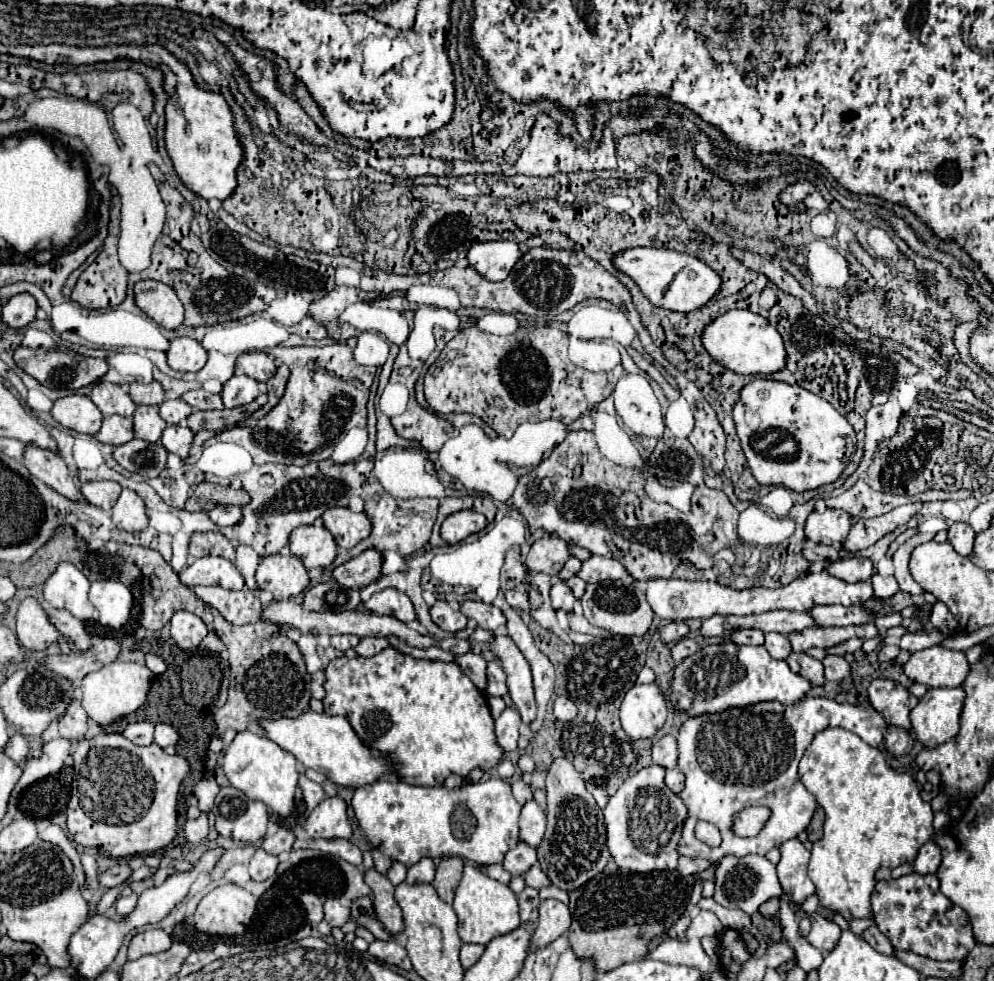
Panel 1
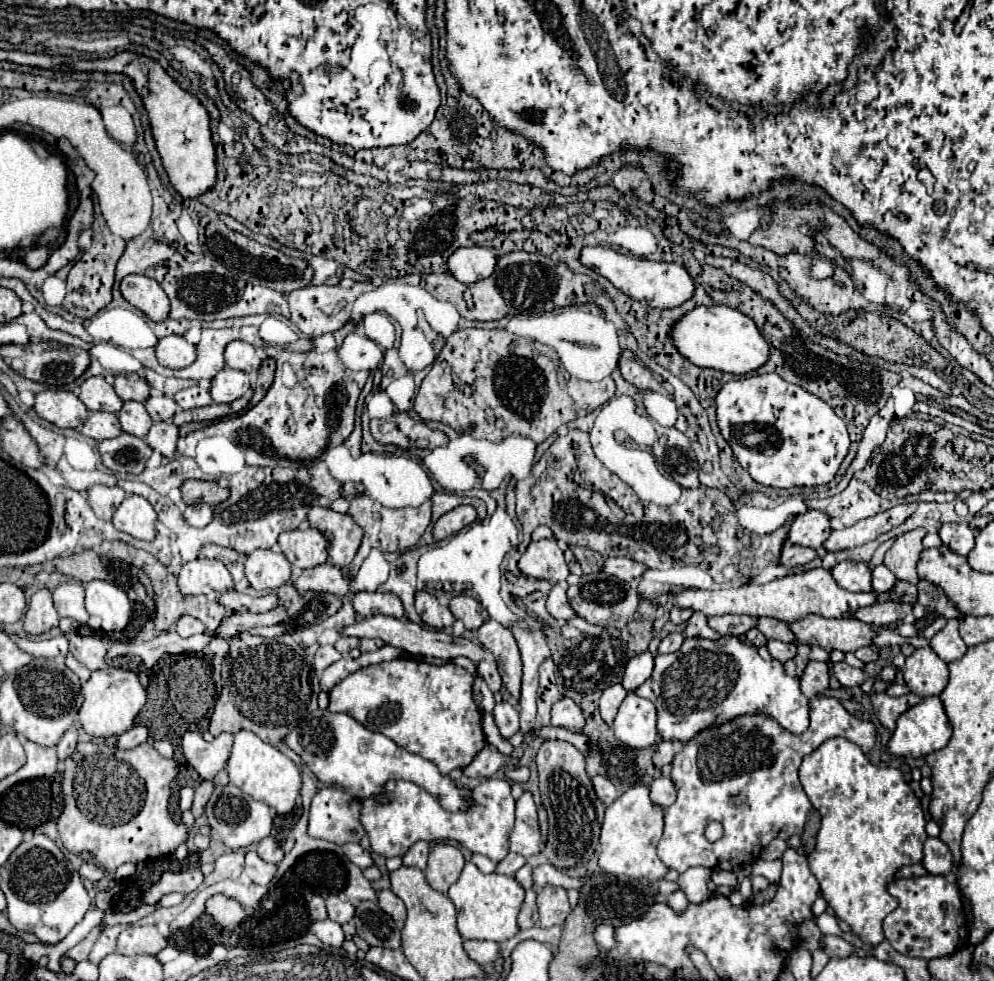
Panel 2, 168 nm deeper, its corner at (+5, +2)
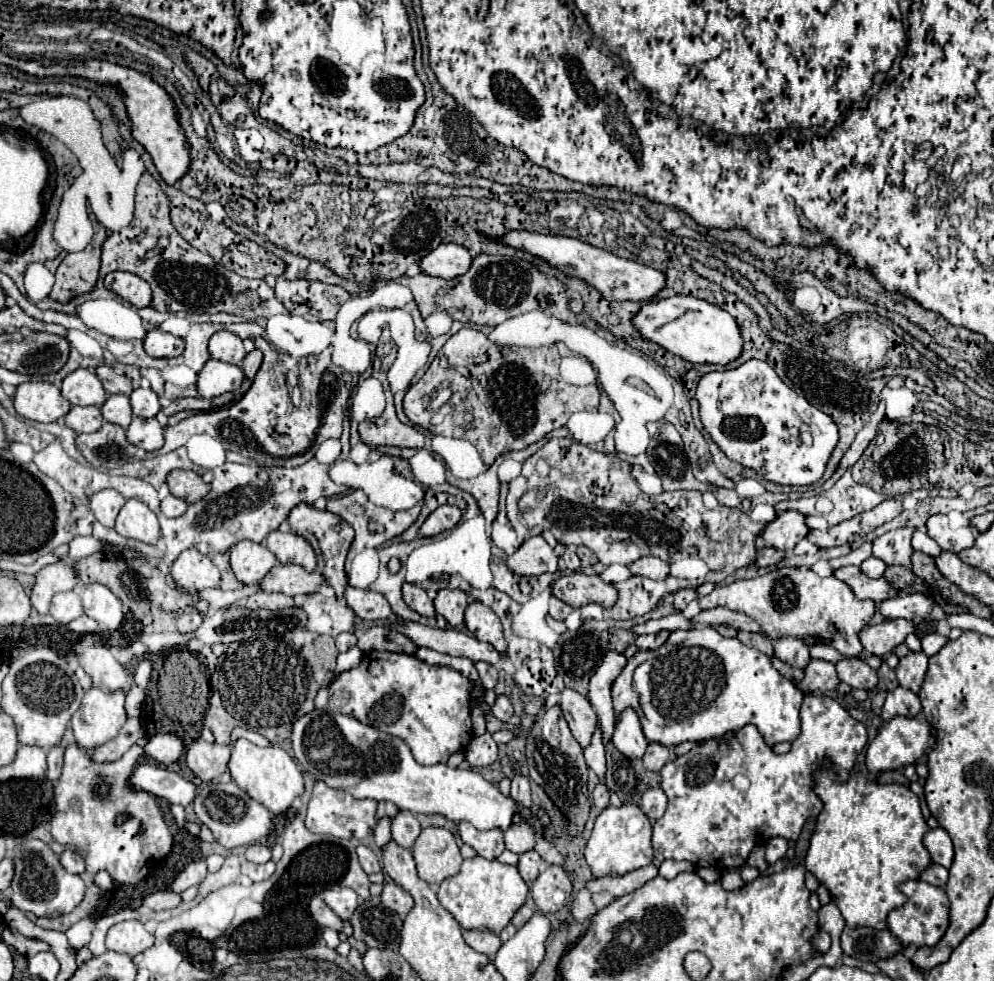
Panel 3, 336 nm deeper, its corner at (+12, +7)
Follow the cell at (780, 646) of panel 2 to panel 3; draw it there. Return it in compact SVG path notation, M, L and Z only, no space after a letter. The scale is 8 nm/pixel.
M777 639L773 647L775 647L775 657L779 657L791 667L805 669L811 661L809 647L801 639Z

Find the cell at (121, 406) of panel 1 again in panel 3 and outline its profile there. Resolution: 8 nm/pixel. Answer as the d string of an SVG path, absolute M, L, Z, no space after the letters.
M77 369L63 379L61 395L71 405L97 405L101 407L107 399L103 385L99 383L97 375L89 369Z

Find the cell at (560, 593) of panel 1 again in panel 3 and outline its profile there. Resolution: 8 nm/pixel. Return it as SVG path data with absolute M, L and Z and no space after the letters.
M551 597L551 599L549 599L549 615L551 615L553 619L563 621L571 611L575 611L571 605L567 605L567 603L563 603L563 601L555 599L555 597Z

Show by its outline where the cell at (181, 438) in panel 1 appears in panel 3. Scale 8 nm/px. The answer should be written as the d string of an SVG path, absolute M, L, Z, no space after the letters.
M133 417L131 425L127 427L127 441L145 451L157 451L163 447L163 427L157 423L155 417Z

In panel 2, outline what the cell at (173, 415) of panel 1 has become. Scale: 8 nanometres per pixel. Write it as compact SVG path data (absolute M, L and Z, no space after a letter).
M150 396L146 402L144 402L148 414L152 416L154 422L160 422L160 420L172 420L172 416L178 412L178 404L172 400L172 398L166 398L166 396Z

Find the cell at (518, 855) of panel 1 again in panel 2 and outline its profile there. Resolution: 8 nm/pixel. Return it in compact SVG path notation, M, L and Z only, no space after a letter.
M508 852L508 856L502 862L498 862L496 872L498 874L506 874L506 876L514 876L516 870L520 870L524 864L526 864L526 858L524 856L520 856L516 852Z

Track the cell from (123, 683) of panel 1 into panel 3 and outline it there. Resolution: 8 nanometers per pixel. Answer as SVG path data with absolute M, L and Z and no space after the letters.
M97 687L85 691L85 697L83 697L79 709L71 717L71 729L73 729L77 745L83 747L83 749L87 749L87 751L91 751L91 749L97 749L101 745L109 743L111 739L115 739L117 733L119 733L119 729L127 721L123 703L125 703L125 695L121 691L105 693L105 691L97 689Z

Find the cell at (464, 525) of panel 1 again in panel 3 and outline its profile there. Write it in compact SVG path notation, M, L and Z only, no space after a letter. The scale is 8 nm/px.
M443 505L437 507L421 525L419 535L421 537L435 537L443 531L453 529L457 523L461 521L461 509L459 507L451 507L451 505Z

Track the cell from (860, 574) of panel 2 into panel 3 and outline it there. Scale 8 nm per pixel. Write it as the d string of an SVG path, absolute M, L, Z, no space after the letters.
M839 567L839 571L835 571L835 577L847 583L857 599L871 599L875 603L881 603L885 599L897 597L897 589L885 577L869 579L861 573L859 567Z

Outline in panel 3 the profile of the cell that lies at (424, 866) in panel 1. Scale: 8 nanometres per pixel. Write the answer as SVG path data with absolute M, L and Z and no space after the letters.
M401 809L395 819L393 819L393 825L391 825L391 835L393 835L393 841L399 843L401 847L411 847L411 843L415 843L415 839L419 837L419 831L421 831L421 825L417 821L417 817L407 811L407 809Z

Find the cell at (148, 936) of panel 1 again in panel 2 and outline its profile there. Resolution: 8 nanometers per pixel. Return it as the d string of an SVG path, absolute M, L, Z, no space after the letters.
M128 926L118 936L118 952L126 956L134 954L158 954L166 948L166 938L156 926Z

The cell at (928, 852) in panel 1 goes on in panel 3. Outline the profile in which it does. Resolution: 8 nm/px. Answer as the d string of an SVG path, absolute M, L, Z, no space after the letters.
M937 827L937 829L931 829L925 839L923 839L925 847L929 849L931 857L933 857L933 863L939 863L943 867L951 867L953 863L953 843L951 843L951 837L945 829Z

